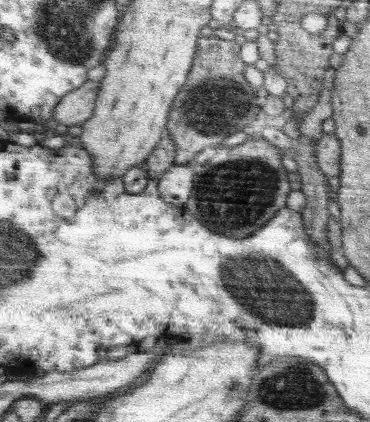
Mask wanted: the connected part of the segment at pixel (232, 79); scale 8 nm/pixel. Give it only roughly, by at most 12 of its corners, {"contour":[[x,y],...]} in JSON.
{"contour":[[204,29],[168,133],[174,164],[260,121],[244,41]]}

